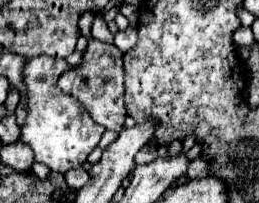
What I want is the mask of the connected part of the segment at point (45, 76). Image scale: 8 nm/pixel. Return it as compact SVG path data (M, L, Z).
M39 55L25 63L23 79L25 79L25 105L27 105L27 119L21 125L21 141L27 143L33 153L35 161L47 165L51 171L67 173L69 169L77 169L83 165L87 155L99 145L103 135L103 127L91 119L91 115L81 107L81 101L65 95L57 87L57 79L69 71L65 59Z

